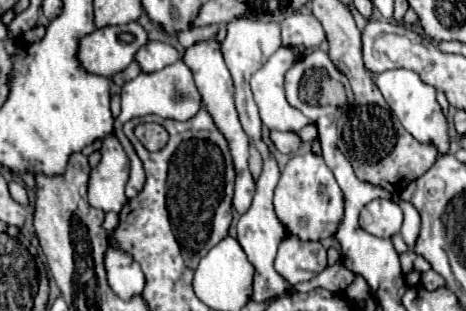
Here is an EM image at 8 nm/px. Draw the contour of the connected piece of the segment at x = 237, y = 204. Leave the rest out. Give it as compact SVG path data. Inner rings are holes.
M202 41L202 43L196 43L196 45L188 47L186 53L184 53L184 63L194 73L194 81L196 81L196 87L198 87L200 95L202 95L202 103L210 111L216 127L224 133L224 137L230 143L230 153L232 153L234 167L236 167L234 209L242 215L242 213L246 213L250 209L252 197L254 197L254 179L252 179L252 173L248 169L248 147L250 147L250 139L246 137L244 129L242 129L242 125L238 121L238 113L236 113L236 107L234 107L234 97L232 97L232 93L234 93L232 77L230 77L230 71L226 67L224 59L222 59L218 41Z

